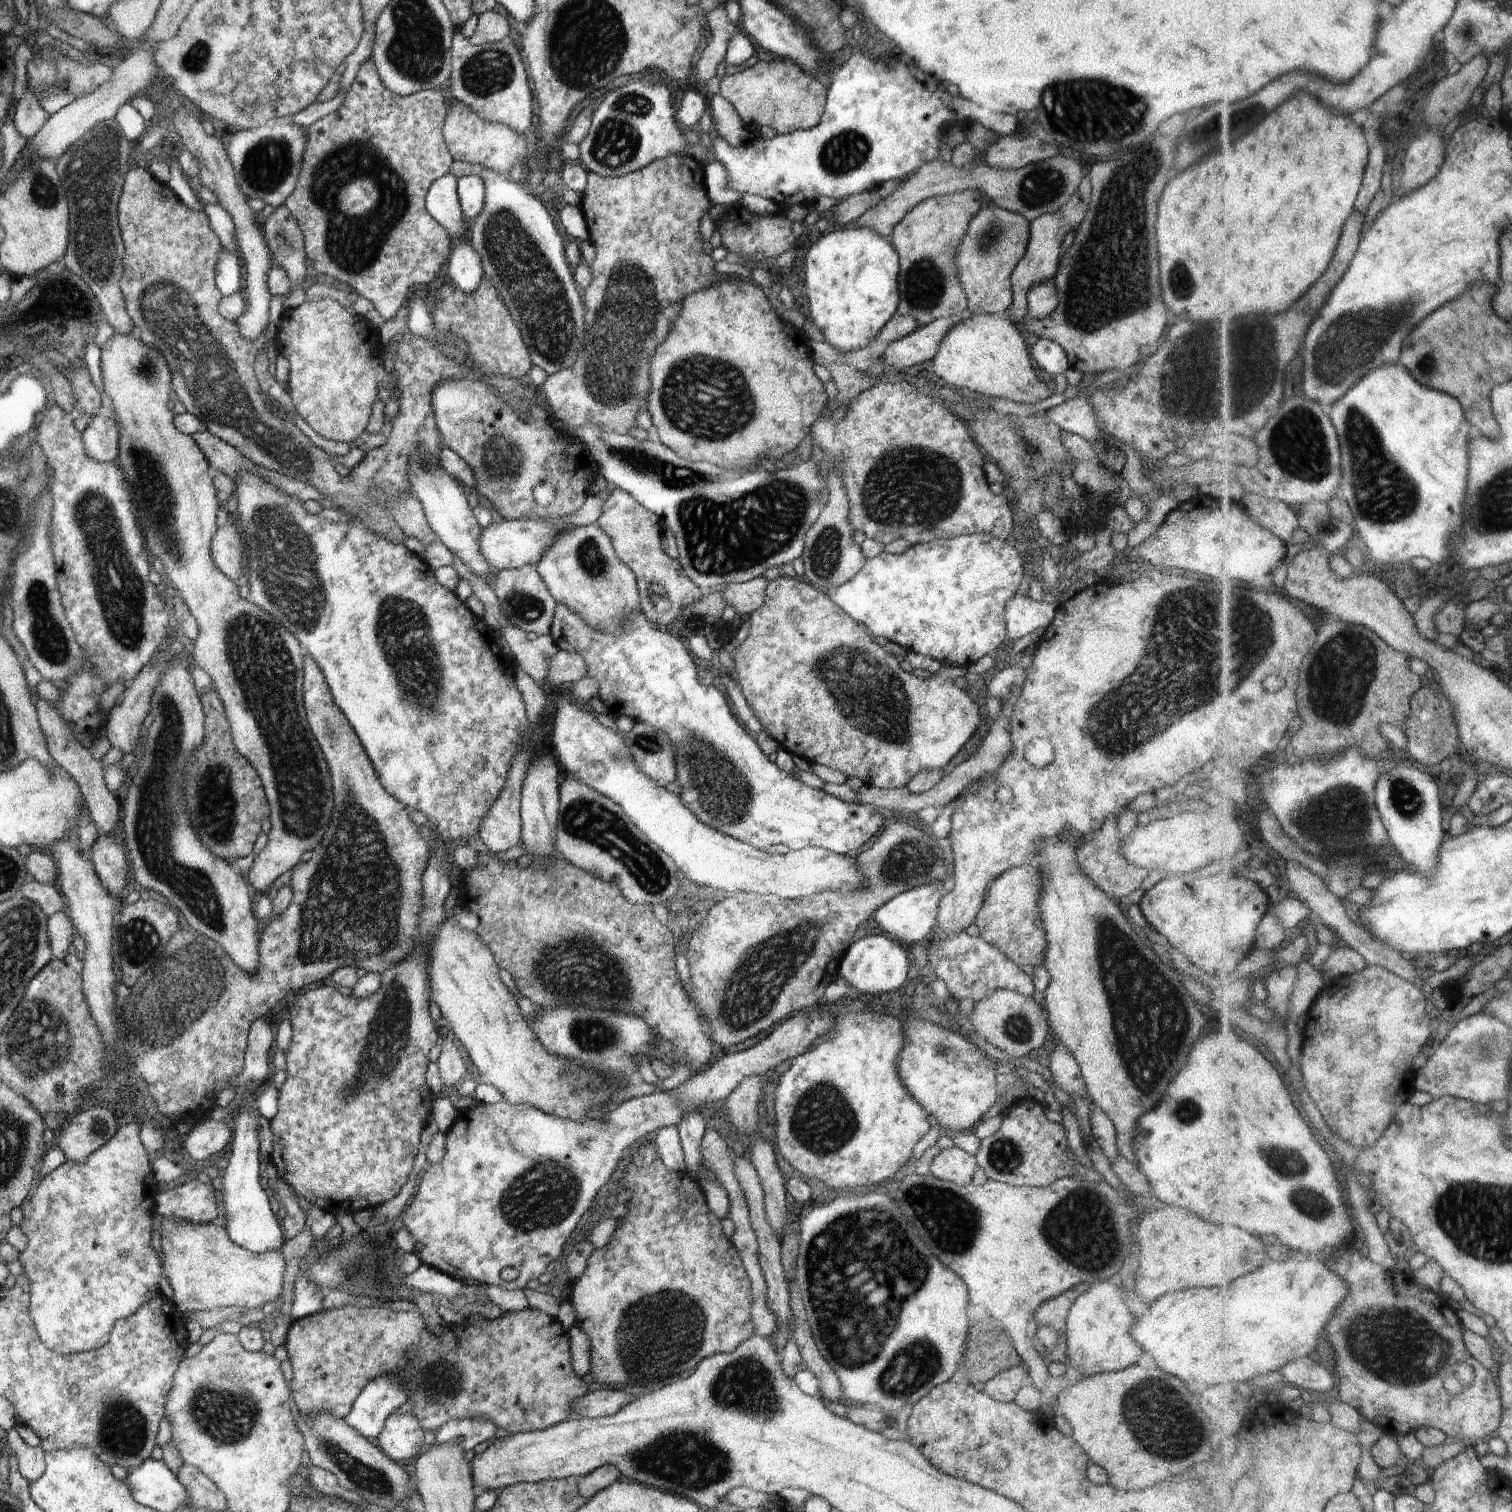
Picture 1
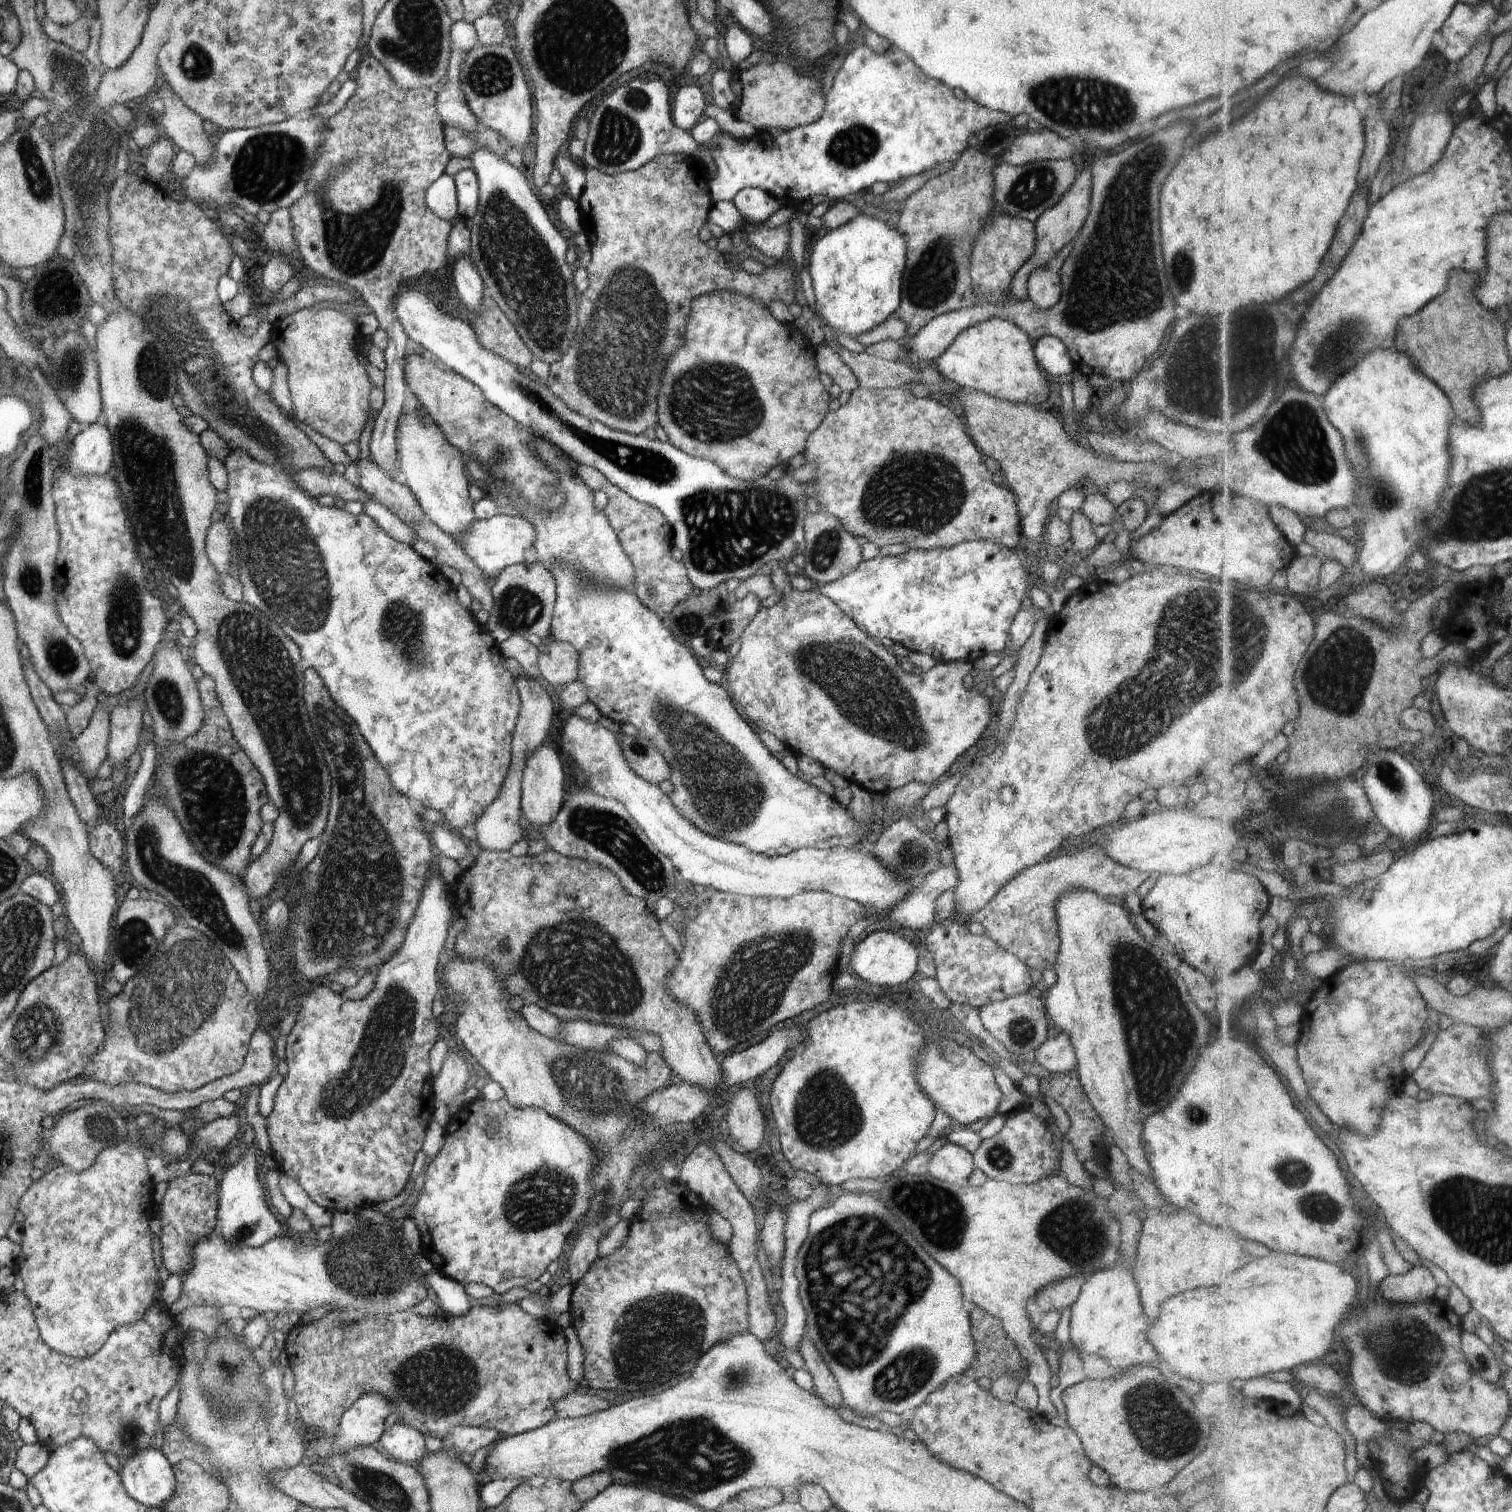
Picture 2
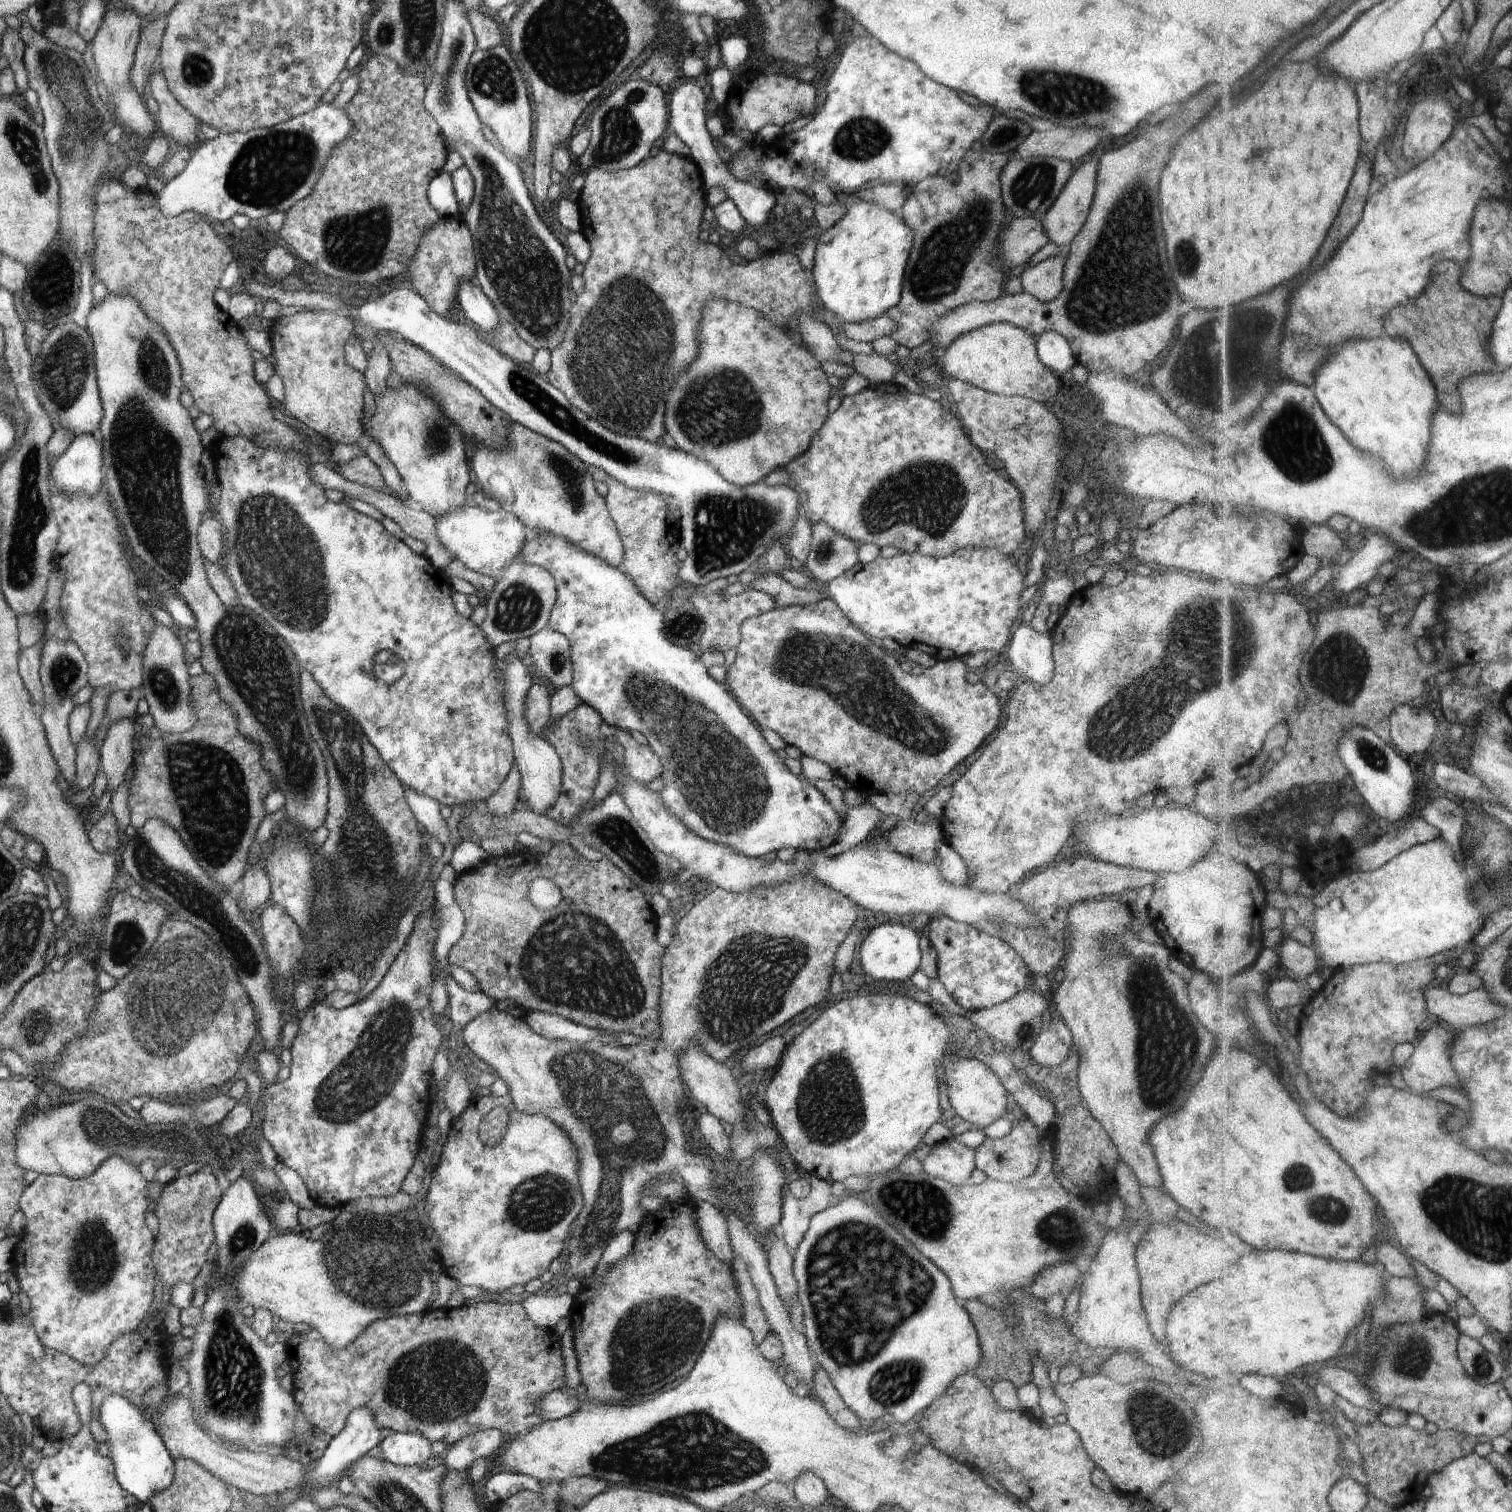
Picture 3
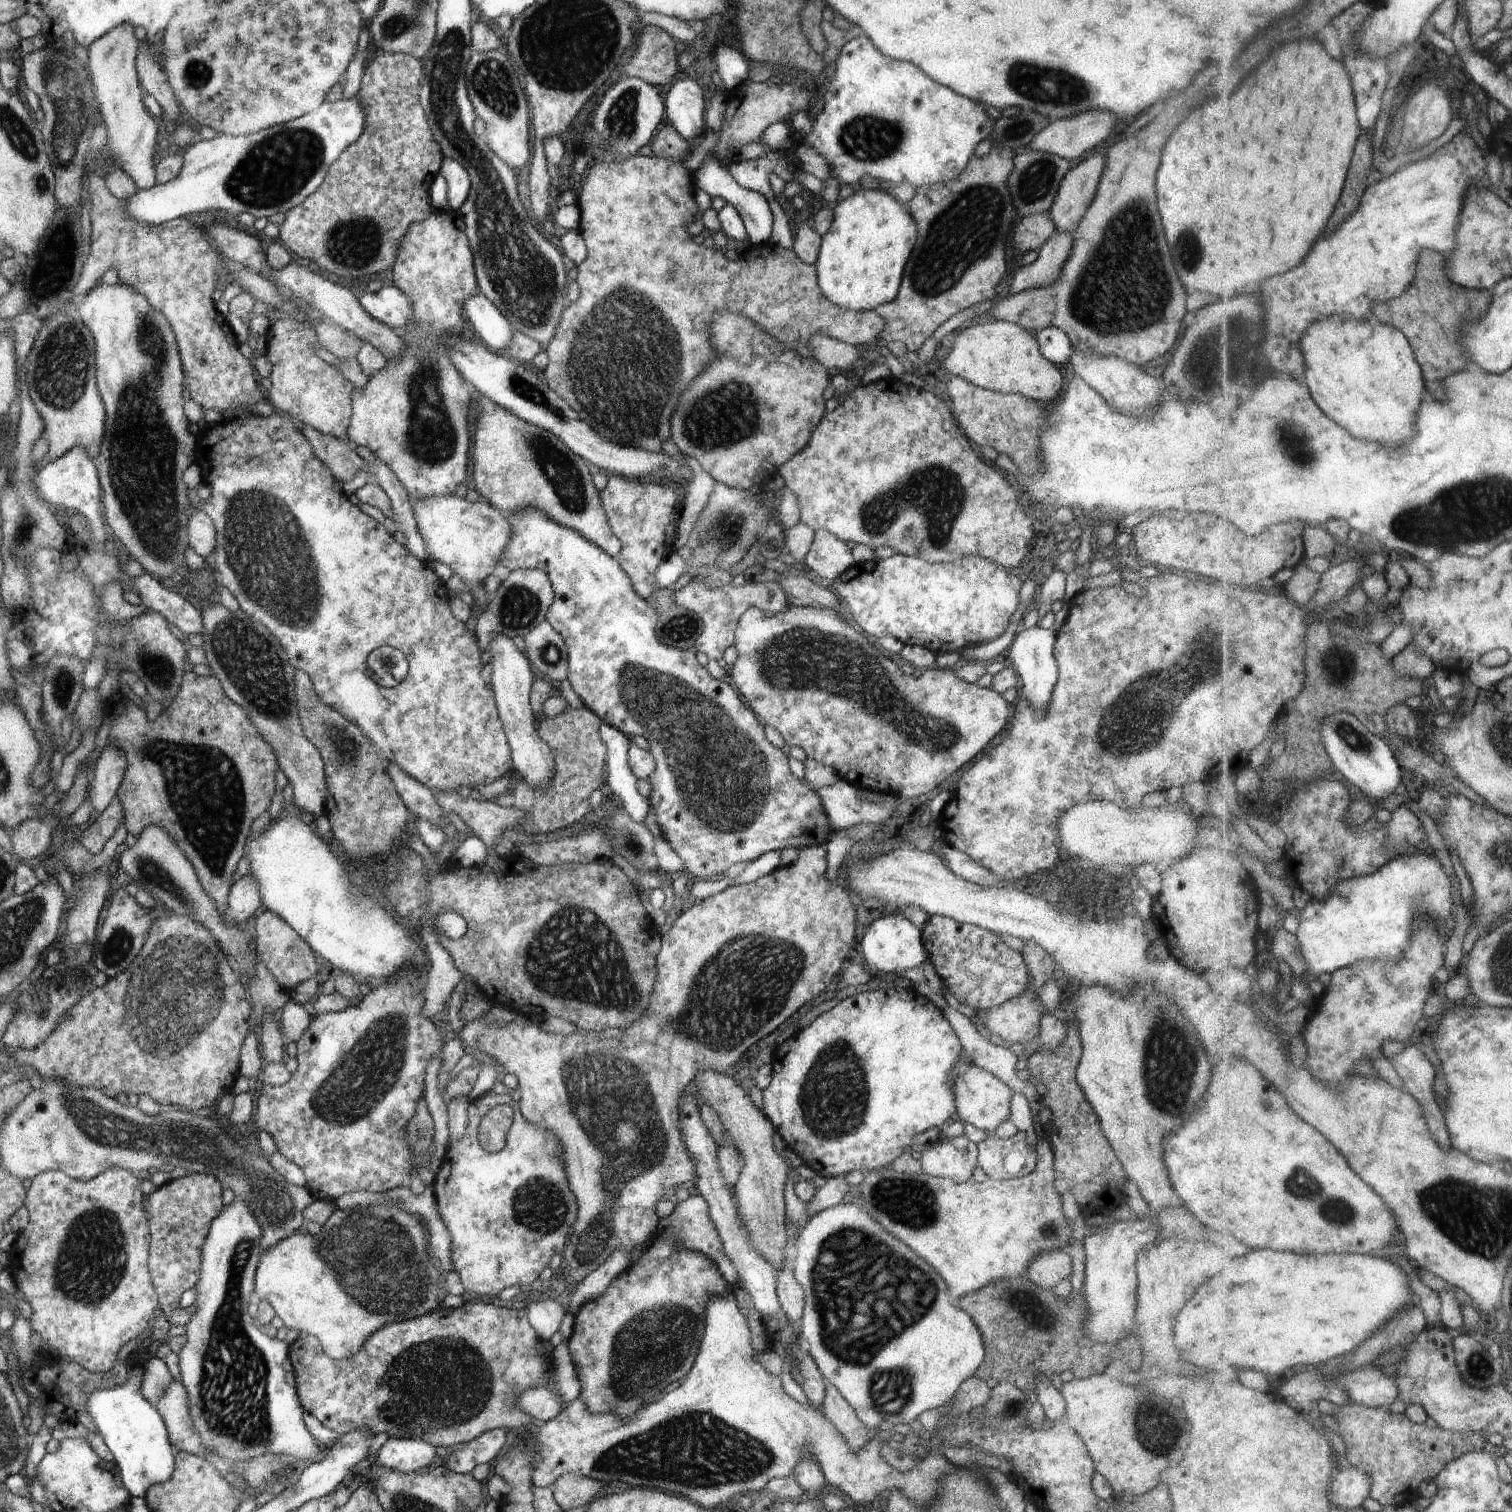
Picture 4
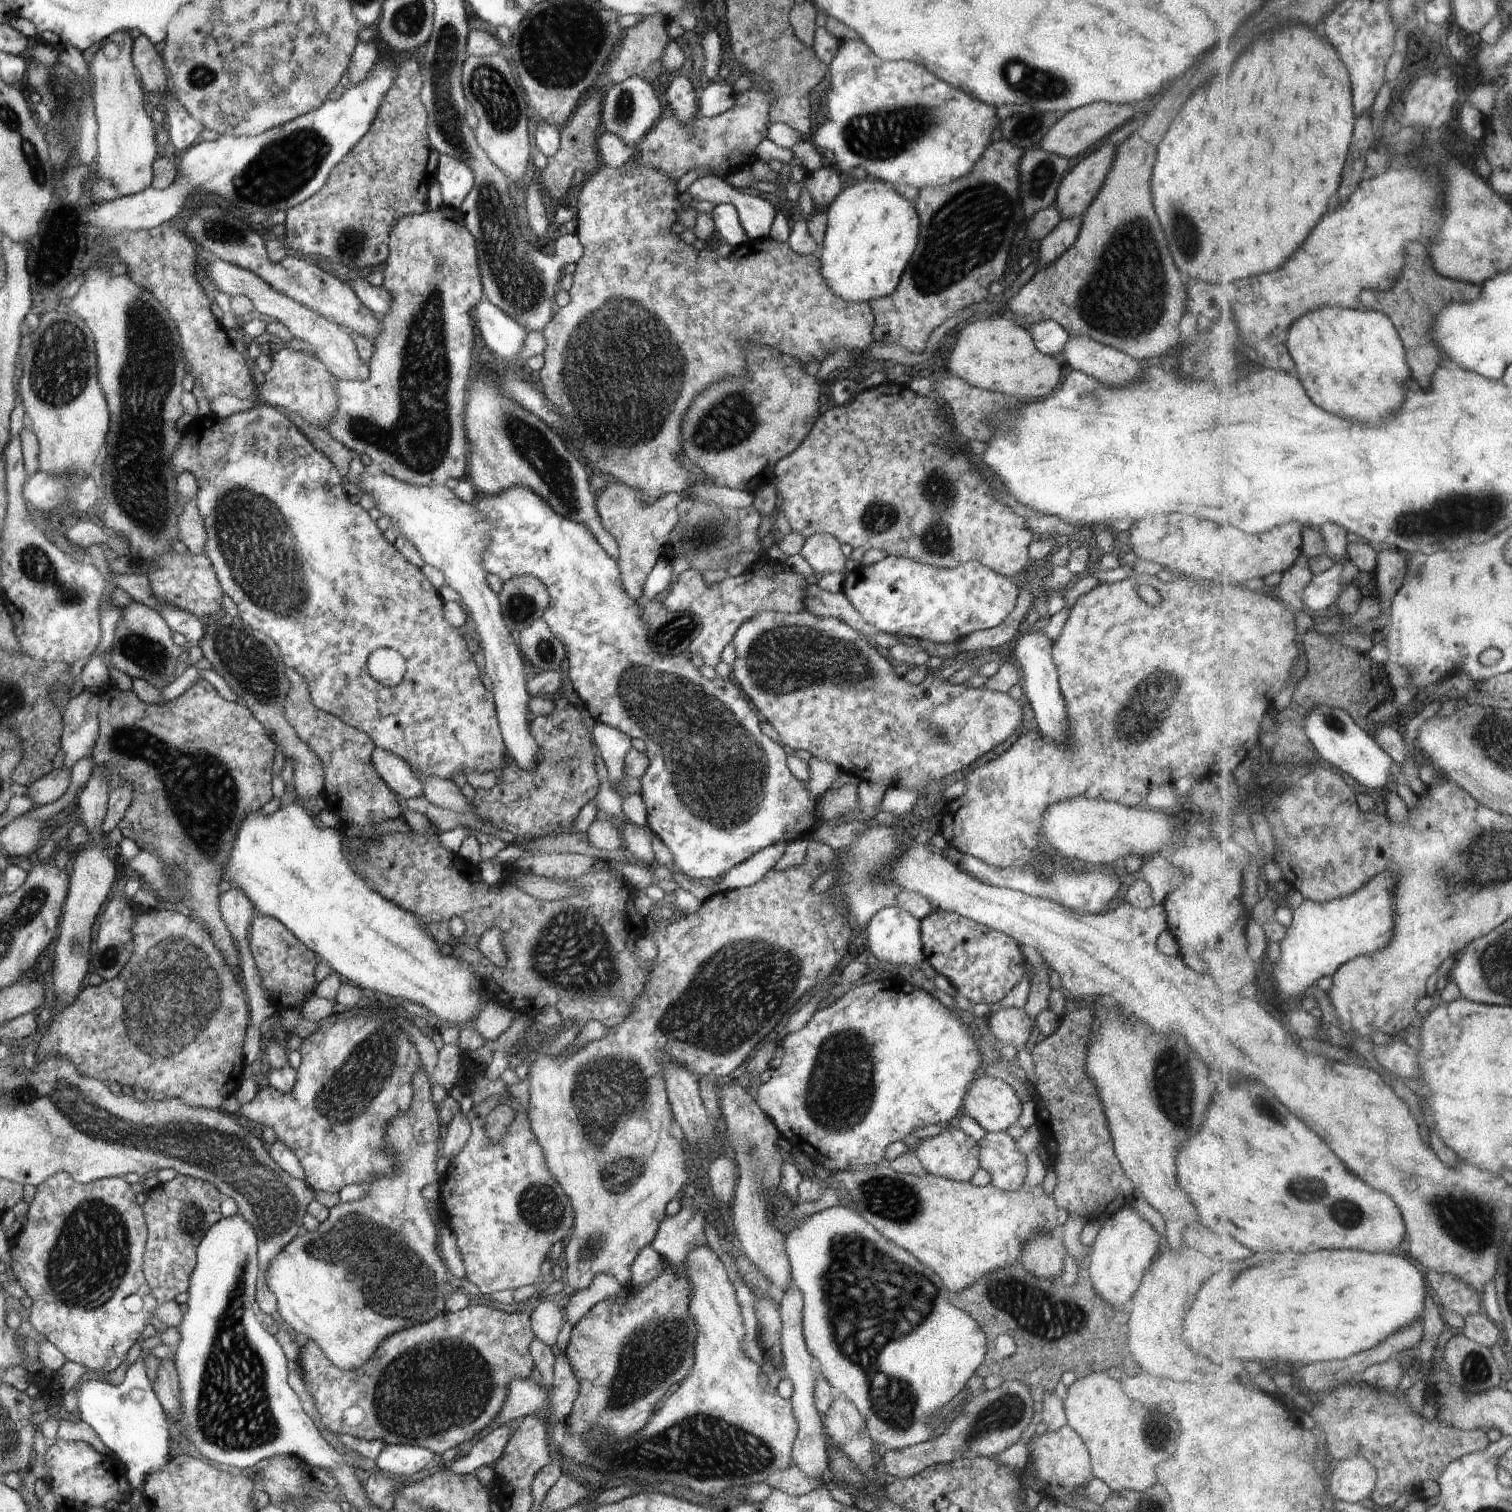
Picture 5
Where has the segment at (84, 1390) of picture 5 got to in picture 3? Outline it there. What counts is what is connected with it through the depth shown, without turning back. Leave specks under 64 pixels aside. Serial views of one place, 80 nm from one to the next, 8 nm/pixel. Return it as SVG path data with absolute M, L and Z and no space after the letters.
M110 1395L102 1401L99 1419L109 1436L108 1446L118 1484L143 1505L149 1504L154 1495L172 1484L175 1471L175 1460L155 1430L152 1419L147 1419L131 1401L118 1395Z

